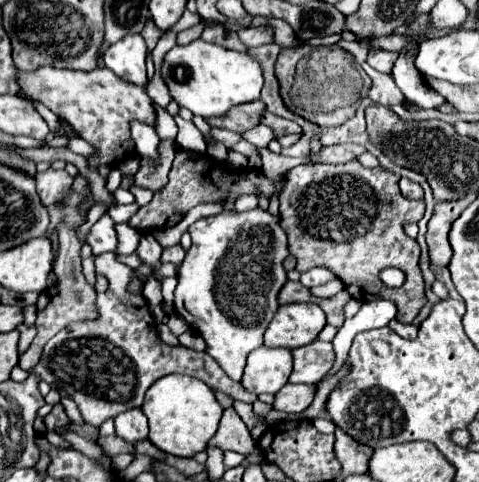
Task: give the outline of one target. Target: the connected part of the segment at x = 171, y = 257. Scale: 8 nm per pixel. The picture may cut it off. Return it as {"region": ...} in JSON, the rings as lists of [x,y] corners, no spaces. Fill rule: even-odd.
{"region":[[[179,244],[165,248],[163,254],[161,254],[161,262],[171,262],[175,266],[179,266],[183,262],[183,258],[185,258],[185,252],[183,252],[183,248]]]}

